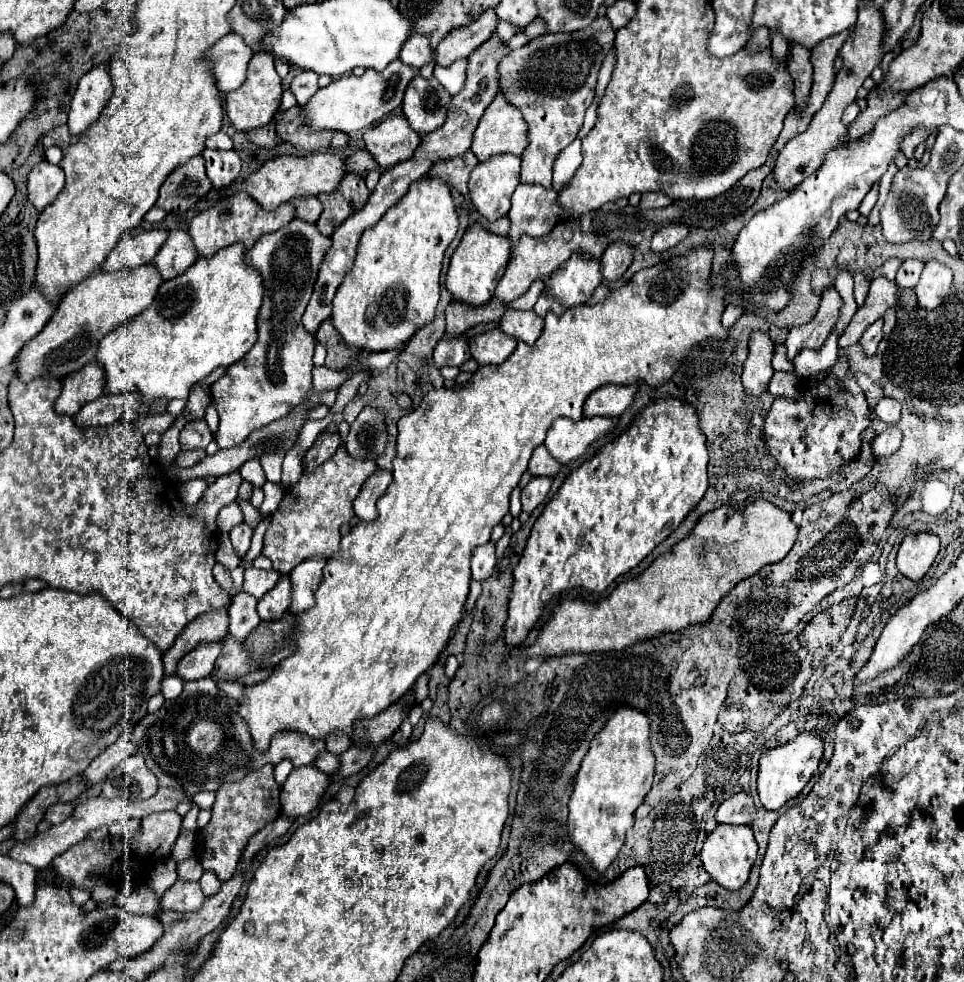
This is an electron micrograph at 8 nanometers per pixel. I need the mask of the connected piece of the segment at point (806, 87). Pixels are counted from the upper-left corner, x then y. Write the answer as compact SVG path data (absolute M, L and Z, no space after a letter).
M790 42L790 64L788 64L788 72L794 80L796 86L796 106L804 106L804 102L808 100L810 88L812 88L812 64L810 64L810 52L802 50L800 46L794 46Z

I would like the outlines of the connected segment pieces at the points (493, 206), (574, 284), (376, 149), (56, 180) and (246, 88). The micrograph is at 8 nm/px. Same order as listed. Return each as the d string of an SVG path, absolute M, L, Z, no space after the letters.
M498 156L480 162L470 174L470 200L478 214L488 222L504 218L510 210L510 198L518 186L520 158Z
M578 252L556 270L554 278L548 278L544 290L560 298L560 302L566 306L584 304L594 288L602 284L602 278L600 258L586 258Z
M388 116L364 132L366 150L382 168L408 160L420 144L420 134L410 128L404 116Z
M40 162L32 168L28 176L28 200L36 210L50 206L64 188L64 174L58 166L50 162Z
M268 52L254 54L248 66L248 78L246 84L240 86L240 90L234 90L226 96L226 114L230 122L234 124L236 130L252 130L252 128L262 128L274 122L274 116L280 108L282 102L282 80L274 70L274 56Z

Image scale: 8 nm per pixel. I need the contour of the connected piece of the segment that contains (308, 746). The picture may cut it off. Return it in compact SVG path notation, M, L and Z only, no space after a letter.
M210 676L198 682L184 682L184 692L174 702L166 702L156 714L148 714L146 718L142 718L142 722L138 722L126 738L136 744L136 752L144 756L146 766L156 774L160 786L182 790L190 796L198 794L200 790L218 790L226 780L242 780L248 772L258 770L266 764L276 766L282 760L290 760L294 766L308 766L318 754L326 750L324 740L314 740L296 730L276 732L266 752L256 750L246 720L238 716L238 702L220 692Z

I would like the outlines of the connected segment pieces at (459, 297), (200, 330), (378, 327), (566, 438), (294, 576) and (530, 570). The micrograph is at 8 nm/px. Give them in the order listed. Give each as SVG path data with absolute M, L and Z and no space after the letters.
M470 224L456 252L452 254L450 268L446 274L446 288L454 302L468 306L484 306L494 296L494 288L506 272L506 254L510 254L510 240L486 232L480 224Z
M232 244L228 248L222 248L210 258L208 256L198 258L184 274L166 280L160 286L158 298L148 310L120 324L102 338L96 360L106 370L106 392L108 394L140 392L144 398L142 402L144 410L148 410L150 404L158 398L188 400L192 384L206 378L218 366L230 366L238 362L250 350L250 346L254 346L256 318L262 306L262 296L264 296L262 274L256 268L248 266L244 244Z
M420 178L410 184L408 194L394 206L378 224L368 228L360 238L354 268L346 274L332 304L332 324L346 342L346 346L366 352L386 352L404 346L418 330L434 320L436 304L440 298L440 270L442 258L458 230L458 216L452 204L446 182L436 178Z
M558 418L552 422L544 446L548 448L550 456L556 458L560 464L568 464L580 458L586 448L606 434L618 420L608 418L582 418L578 422L570 418Z
M314 558L310 562L302 562L288 574L292 584L292 598L290 598L292 614L300 614L314 606L314 592L318 590L322 580L322 568L324 568L322 558Z
M664 398L638 412L626 432L602 446L594 458L572 470L536 520L526 550L514 568L514 586L504 626L506 644L514 646L526 638L528 630L540 618L544 604L554 594L568 588L604 592L618 576L636 568L704 498L708 490L708 460L706 438L698 426L694 406L678 398Z

